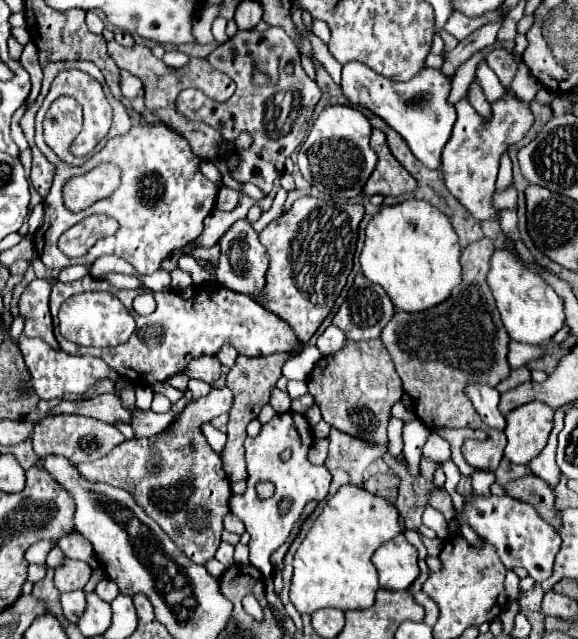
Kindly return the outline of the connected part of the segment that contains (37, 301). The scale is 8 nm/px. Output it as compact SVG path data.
M35 278L19 300L19 314L25 318L23 332L29 338L39 336L47 340L53 348L59 348L53 336L53 322L51 322L51 312L49 312L49 292L53 284L55 284L55 278L47 278L47 280Z

